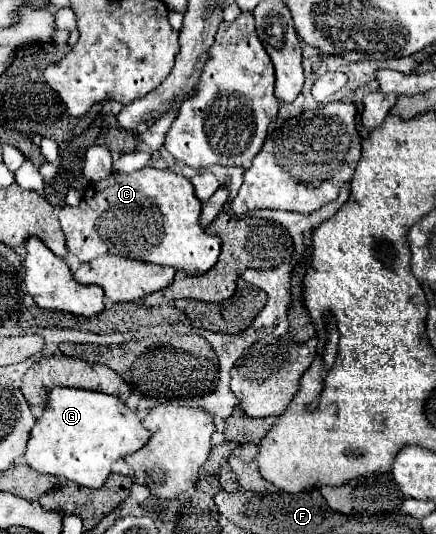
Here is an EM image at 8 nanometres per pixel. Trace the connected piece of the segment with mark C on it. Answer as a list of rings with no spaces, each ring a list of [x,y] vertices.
[[[145,166],[133,174],[111,174],[101,182],[91,182],[85,188],[83,200],[79,206],[61,206],[59,222],[67,238],[67,250],[79,258],[79,262],[89,262],[101,254],[117,254],[133,260],[143,260],[151,264],[173,266],[191,276],[205,274],[215,266],[221,252],[221,242],[213,234],[205,234],[199,226],[201,200],[195,196],[193,184],[173,170],[157,170]]]

